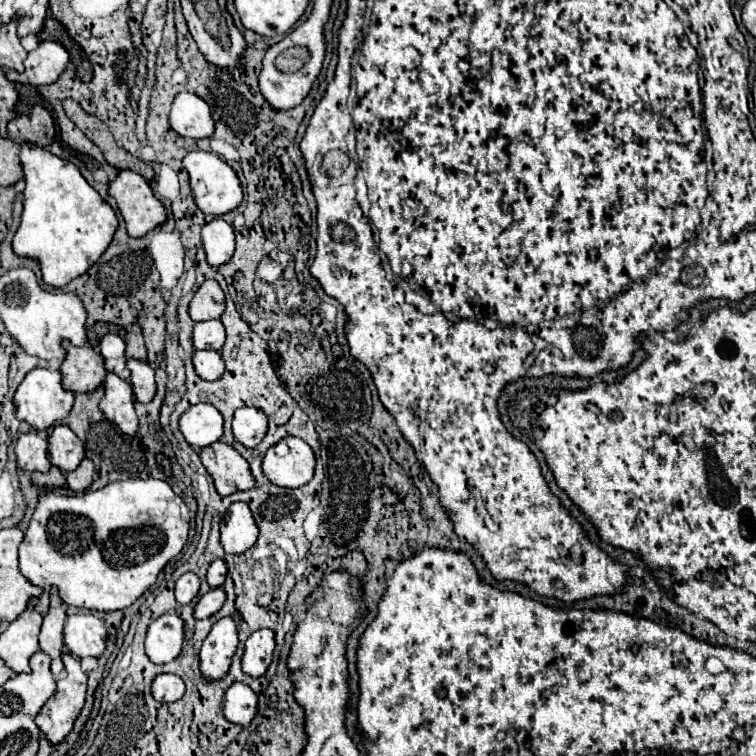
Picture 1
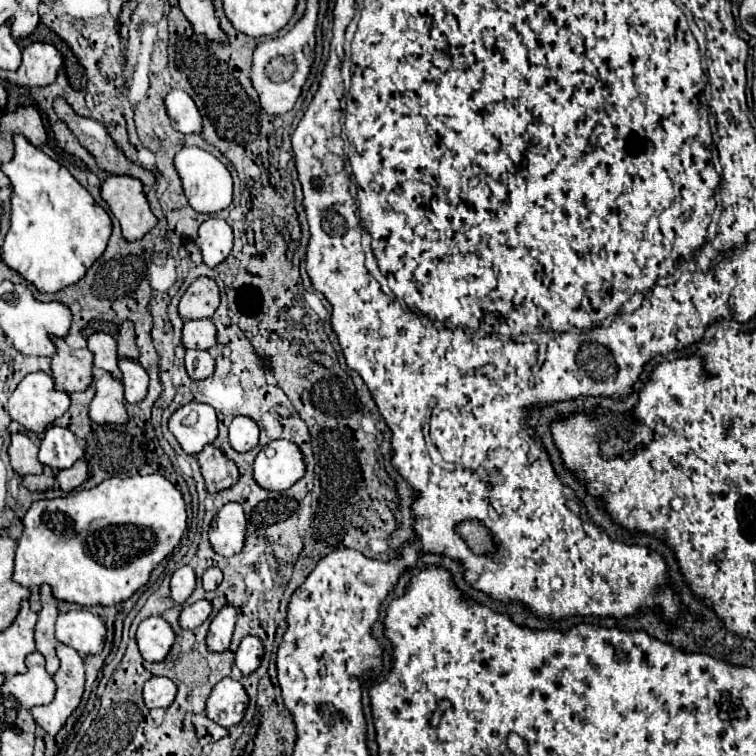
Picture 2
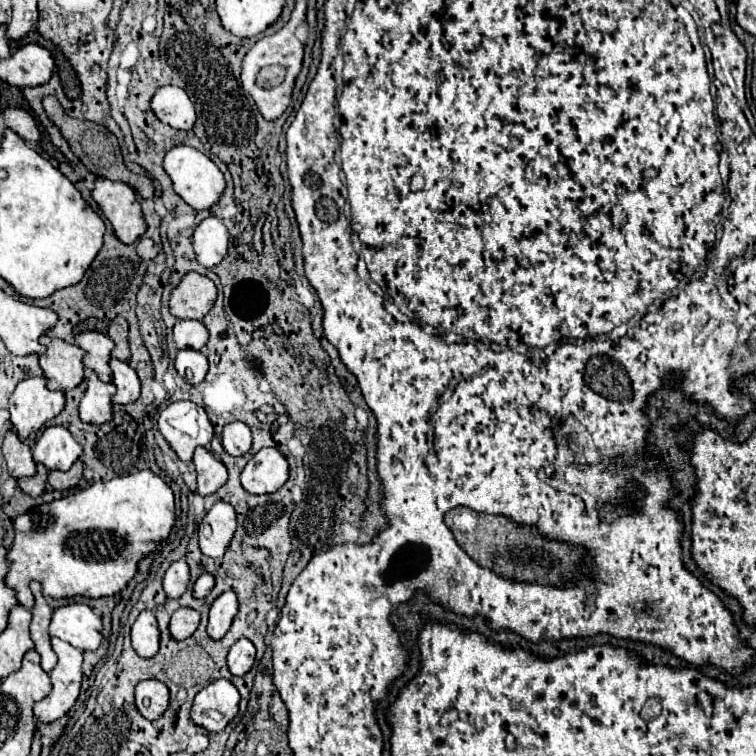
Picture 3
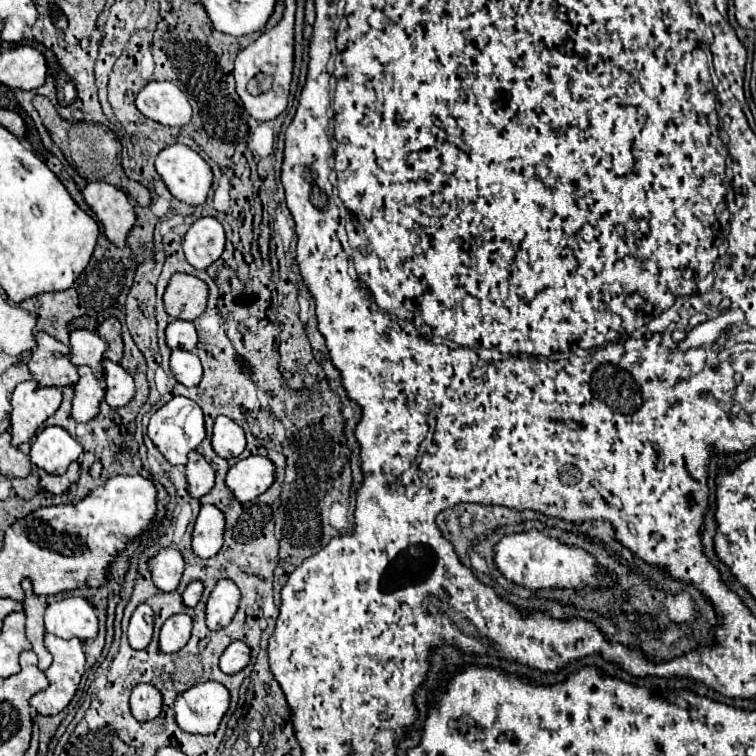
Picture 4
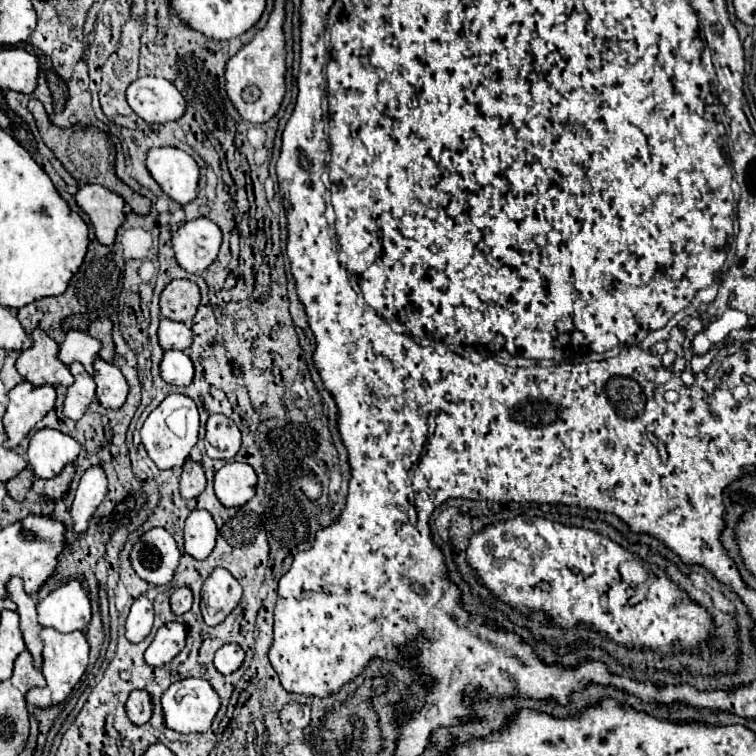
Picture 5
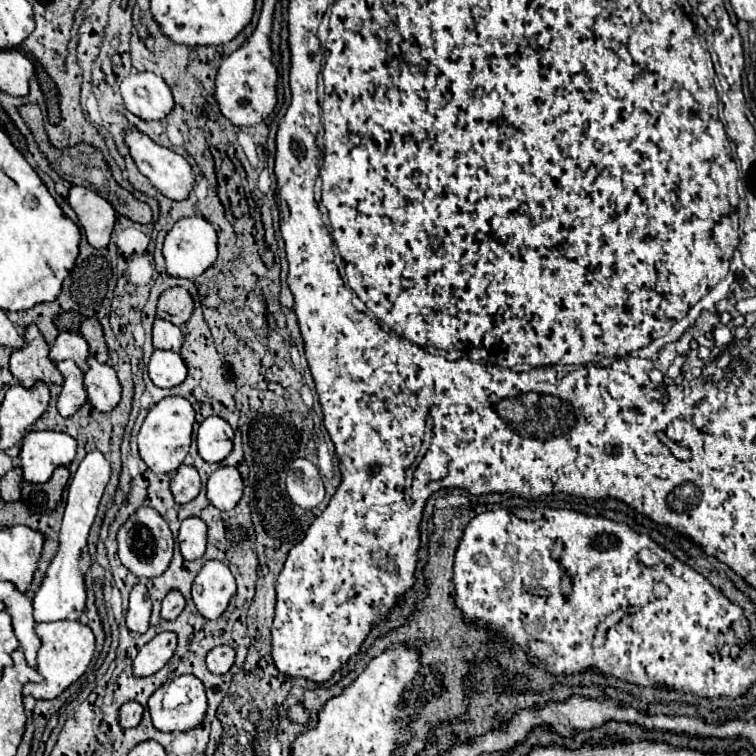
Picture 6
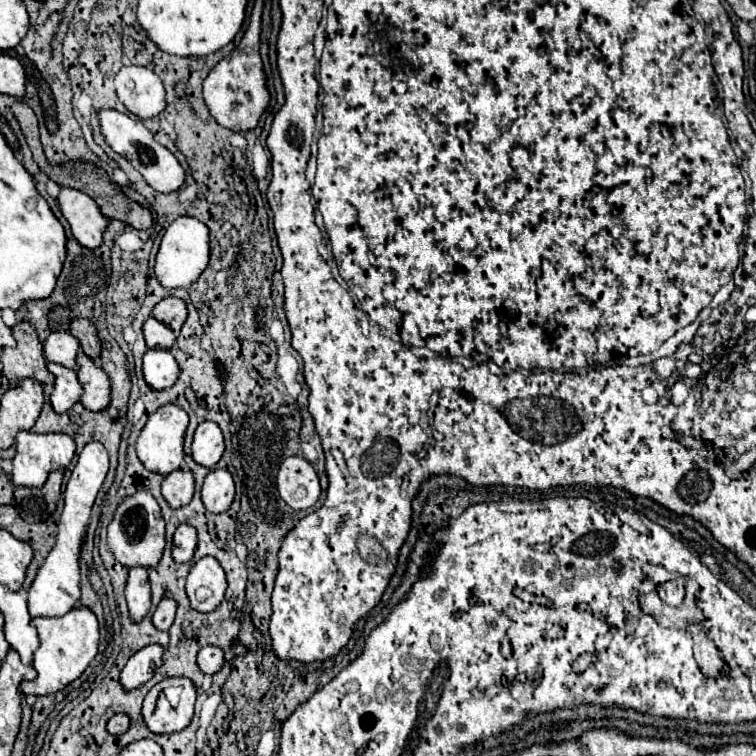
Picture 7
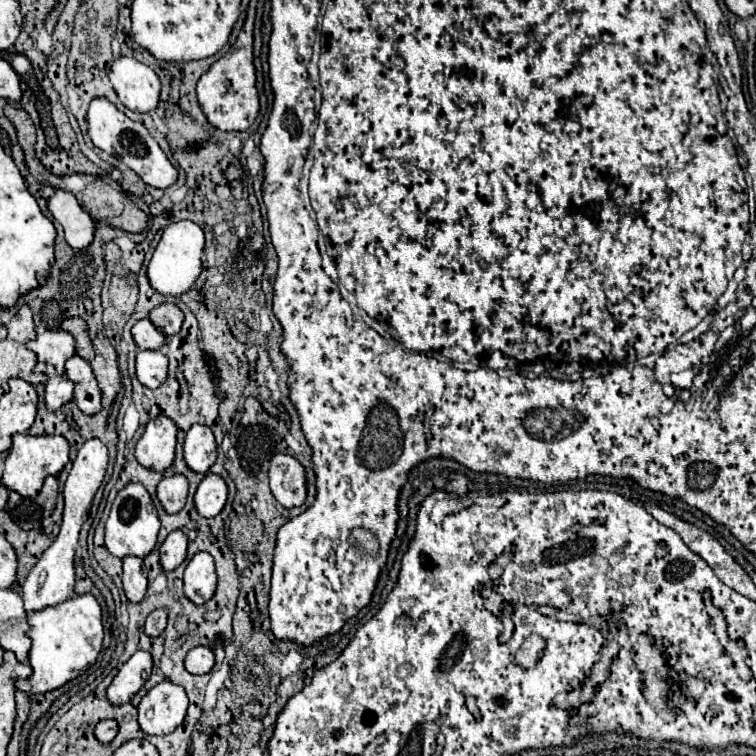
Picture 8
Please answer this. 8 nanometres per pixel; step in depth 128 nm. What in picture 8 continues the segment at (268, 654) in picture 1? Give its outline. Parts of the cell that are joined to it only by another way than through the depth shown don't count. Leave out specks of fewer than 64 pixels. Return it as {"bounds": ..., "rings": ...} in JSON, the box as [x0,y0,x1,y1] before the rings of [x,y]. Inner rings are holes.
{"bounds":[184,646,214,674],"rings":[[[196,646],[186,654],[184,666],[190,674],[208,674],[214,668],[214,654],[206,646]]]}

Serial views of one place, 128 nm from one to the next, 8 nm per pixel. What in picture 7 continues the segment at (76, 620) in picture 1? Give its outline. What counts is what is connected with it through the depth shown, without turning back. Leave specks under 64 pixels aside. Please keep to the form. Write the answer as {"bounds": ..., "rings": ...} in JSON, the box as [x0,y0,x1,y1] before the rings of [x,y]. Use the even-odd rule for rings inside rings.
{"bounds":[28,442,108,618],"rings":[[[90,442],[80,452],[78,464],[66,484],[64,492],[64,512],[58,522],[58,538],[56,546],[48,554],[46,562],[40,566],[30,590],[28,590],[28,610],[30,616],[42,616],[42,618],[60,618],[68,610],[74,610],[80,600],[80,566],[78,566],[78,554],[82,546],[82,538],[86,534],[92,504],[96,500],[98,490],[104,484],[104,478],[108,474],[108,452],[100,442]]]}

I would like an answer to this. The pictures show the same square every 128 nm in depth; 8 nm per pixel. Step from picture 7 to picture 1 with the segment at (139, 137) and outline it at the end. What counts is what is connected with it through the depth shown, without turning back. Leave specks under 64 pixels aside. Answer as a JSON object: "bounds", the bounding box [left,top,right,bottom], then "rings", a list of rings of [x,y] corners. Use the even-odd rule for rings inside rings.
{"bounds":[184,152,242,216],"rings":[[[190,152],[184,158],[184,168],[190,174],[190,188],[192,188],[192,198],[196,202],[196,206],[204,212],[204,214],[212,214],[212,216],[222,216],[234,208],[238,208],[238,204],[242,202],[242,186],[238,180],[238,174],[232,170],[232,166],[228,166],[222,158],[218,158],[214,152]]]}

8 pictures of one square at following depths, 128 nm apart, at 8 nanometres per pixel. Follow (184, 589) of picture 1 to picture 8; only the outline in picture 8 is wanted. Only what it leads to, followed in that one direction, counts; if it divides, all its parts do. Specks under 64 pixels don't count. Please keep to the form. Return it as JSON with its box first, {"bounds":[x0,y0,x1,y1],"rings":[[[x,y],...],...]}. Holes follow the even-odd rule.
{"bounds":[106,484,160,558],"rings":[[[126,484],[112,502],[112,510],[106,520],[106,548],[110,550],[110,554],[118,558],[124,556],[144,558],[154,550],[158,532],[160,532],[160,520],[148,490],[142,484]]]}

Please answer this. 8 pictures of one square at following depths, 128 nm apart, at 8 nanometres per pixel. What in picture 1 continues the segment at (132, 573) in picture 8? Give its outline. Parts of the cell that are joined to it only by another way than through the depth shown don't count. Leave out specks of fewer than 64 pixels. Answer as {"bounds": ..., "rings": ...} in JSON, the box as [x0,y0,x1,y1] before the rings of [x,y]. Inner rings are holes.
{"bounds":[146,612,184,664],"rings":[[[176,612],[156,618],[146,634],[146,654],[154,664],[166,664],[180,656],[184,646],[184,620]]]}

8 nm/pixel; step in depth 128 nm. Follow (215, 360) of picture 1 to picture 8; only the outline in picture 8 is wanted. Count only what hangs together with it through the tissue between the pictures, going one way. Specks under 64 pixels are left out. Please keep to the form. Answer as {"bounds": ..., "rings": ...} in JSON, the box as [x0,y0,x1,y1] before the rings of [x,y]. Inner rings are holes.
{"bounds":[136,350,168,388],"rings":[[[140,350],[136,354],[136,376],[146,388],[158,388],[168,378],[168,358],[160,350]]]}

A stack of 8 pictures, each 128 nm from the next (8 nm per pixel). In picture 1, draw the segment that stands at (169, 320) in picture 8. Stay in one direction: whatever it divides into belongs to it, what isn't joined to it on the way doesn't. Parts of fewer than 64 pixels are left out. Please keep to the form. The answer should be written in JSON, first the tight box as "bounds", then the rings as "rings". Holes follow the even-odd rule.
{"bounds":[190,280,224,322],"rings":[[[206,280],[190,302],[190,316],[194,322],[220,318],[224,314],[224,292],[216,280]]]}

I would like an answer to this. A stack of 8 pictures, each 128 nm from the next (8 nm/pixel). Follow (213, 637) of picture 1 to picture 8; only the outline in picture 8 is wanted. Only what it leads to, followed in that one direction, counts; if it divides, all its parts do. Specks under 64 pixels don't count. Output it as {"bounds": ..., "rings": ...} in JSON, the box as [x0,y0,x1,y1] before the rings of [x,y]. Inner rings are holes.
{"bounds":[184,552,216,606],"rings":[[[198,552],[184,570],[184,594],[194,604],[202,606],[216,594],[216,566],[208,552]]]}

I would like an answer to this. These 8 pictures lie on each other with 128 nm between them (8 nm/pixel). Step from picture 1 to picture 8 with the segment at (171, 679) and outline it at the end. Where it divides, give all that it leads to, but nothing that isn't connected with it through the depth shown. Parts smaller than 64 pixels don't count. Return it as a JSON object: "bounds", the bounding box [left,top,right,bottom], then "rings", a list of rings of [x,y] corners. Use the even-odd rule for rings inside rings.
{"bounds":[94,720,118,744],"rings":[[[102,720],[102,722],[94,728],[94,734],[96,734],[96,738],[98,738],[100,742],[104,742],[104,744],[112,742],[112,740],[116,738],[116,734],[118,734],[116,720]]]}

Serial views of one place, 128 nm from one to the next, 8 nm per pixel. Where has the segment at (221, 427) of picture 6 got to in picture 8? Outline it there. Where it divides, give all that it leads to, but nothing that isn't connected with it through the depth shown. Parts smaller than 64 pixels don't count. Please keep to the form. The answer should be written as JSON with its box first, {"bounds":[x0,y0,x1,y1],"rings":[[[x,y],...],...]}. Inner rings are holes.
{"bounds":[184,424,218,474],"rings":[[[194,424],[184,440],[184,460],[194,472],[206,474],[208,468],[216,462],[218,446],[214,440],[214,432],[208,426]]]}

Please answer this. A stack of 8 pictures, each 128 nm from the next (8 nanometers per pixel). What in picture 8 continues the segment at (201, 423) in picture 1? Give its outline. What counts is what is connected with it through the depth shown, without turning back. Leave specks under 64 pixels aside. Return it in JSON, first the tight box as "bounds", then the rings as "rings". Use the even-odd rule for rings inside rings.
{"bounds":[136,414,176,472],"rings":[[[160,414],[148,422],[142,438],[136,444],[136,460],[150,470],[164,472],[174,464],[176,452],[176,422],[172,418]]]}

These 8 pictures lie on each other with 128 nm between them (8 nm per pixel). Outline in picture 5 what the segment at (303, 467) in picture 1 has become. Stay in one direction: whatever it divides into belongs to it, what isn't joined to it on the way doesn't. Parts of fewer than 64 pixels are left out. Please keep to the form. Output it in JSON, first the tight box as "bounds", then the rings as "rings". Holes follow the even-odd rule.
{"bounds":[214,462,258,506],"rings":[[[226,462],[214,478],[214,492],[224,506],[244,506],[256,494],[258,476],[246,462]]]}

